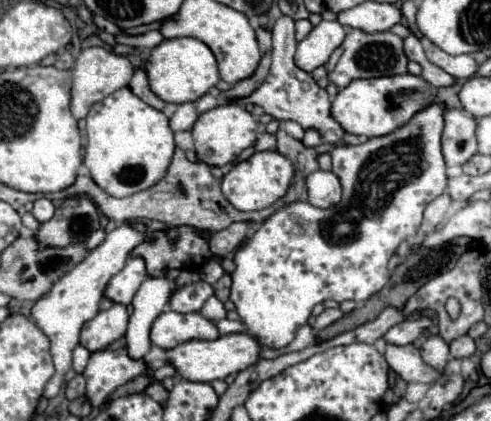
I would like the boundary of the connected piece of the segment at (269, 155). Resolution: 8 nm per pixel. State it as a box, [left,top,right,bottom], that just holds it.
[222,151,294,211]

